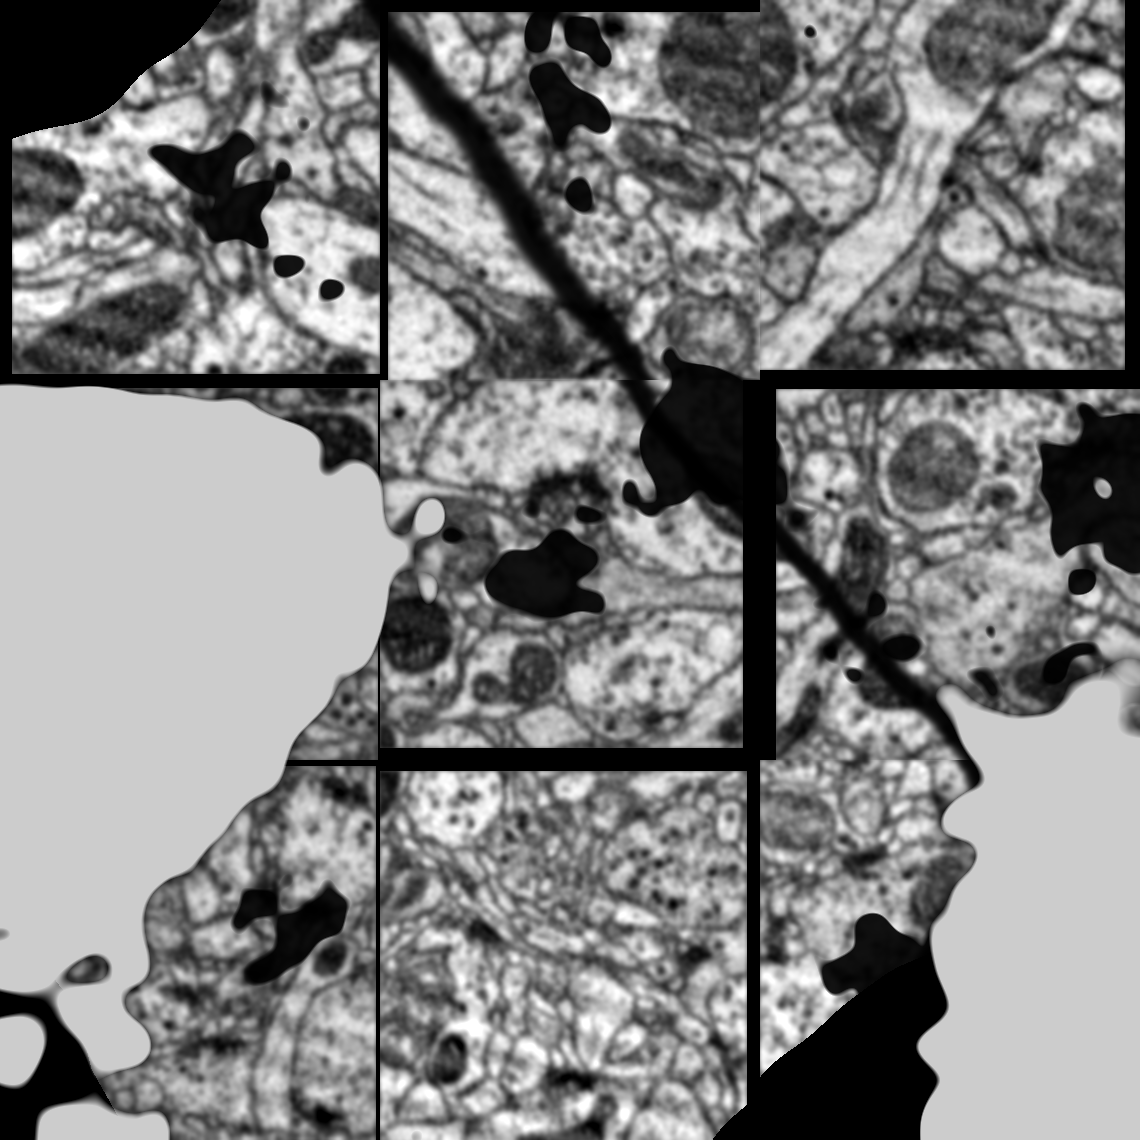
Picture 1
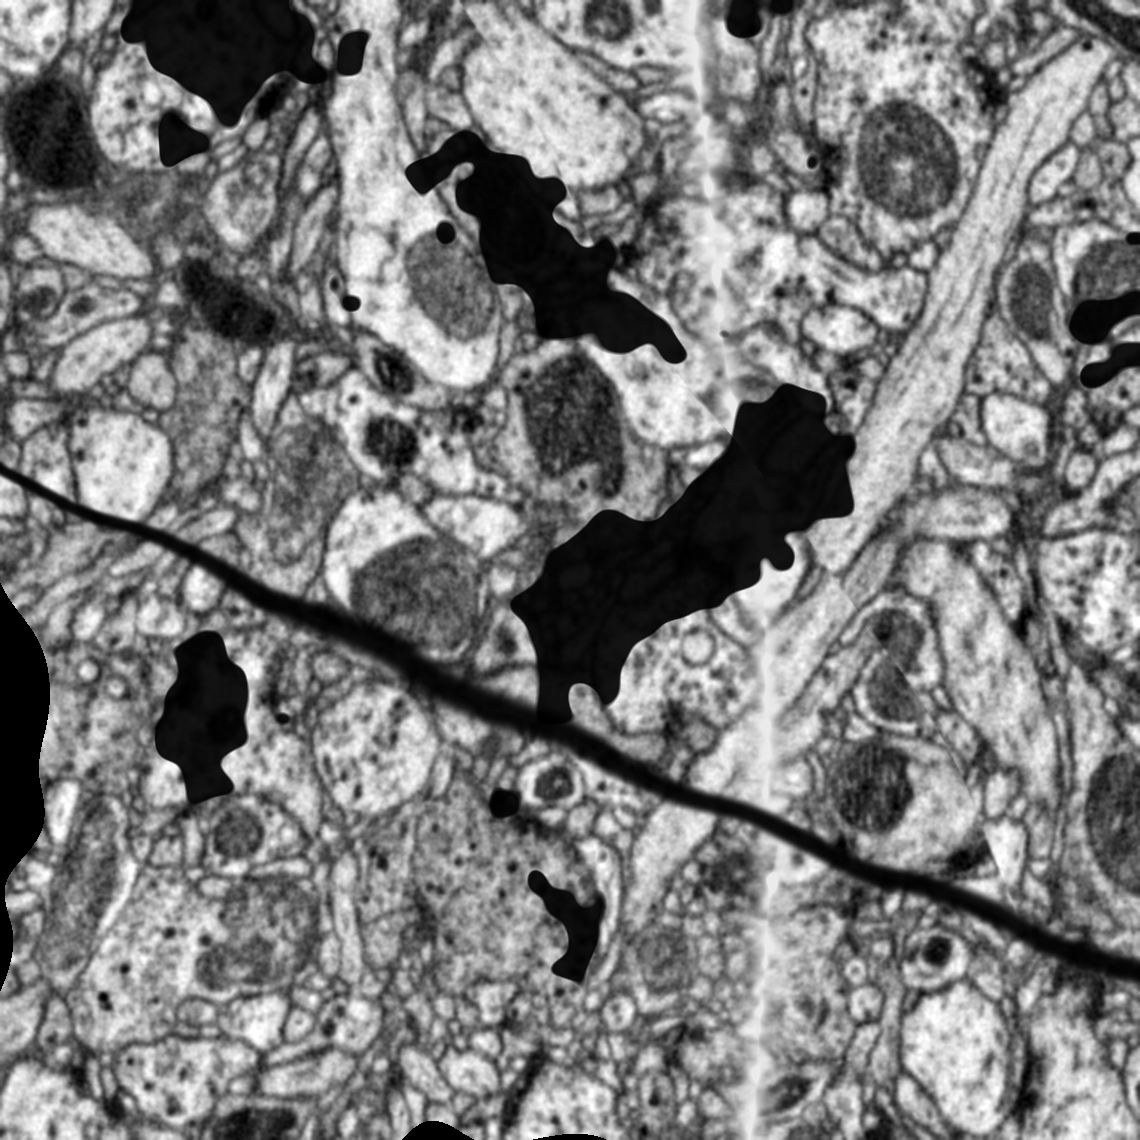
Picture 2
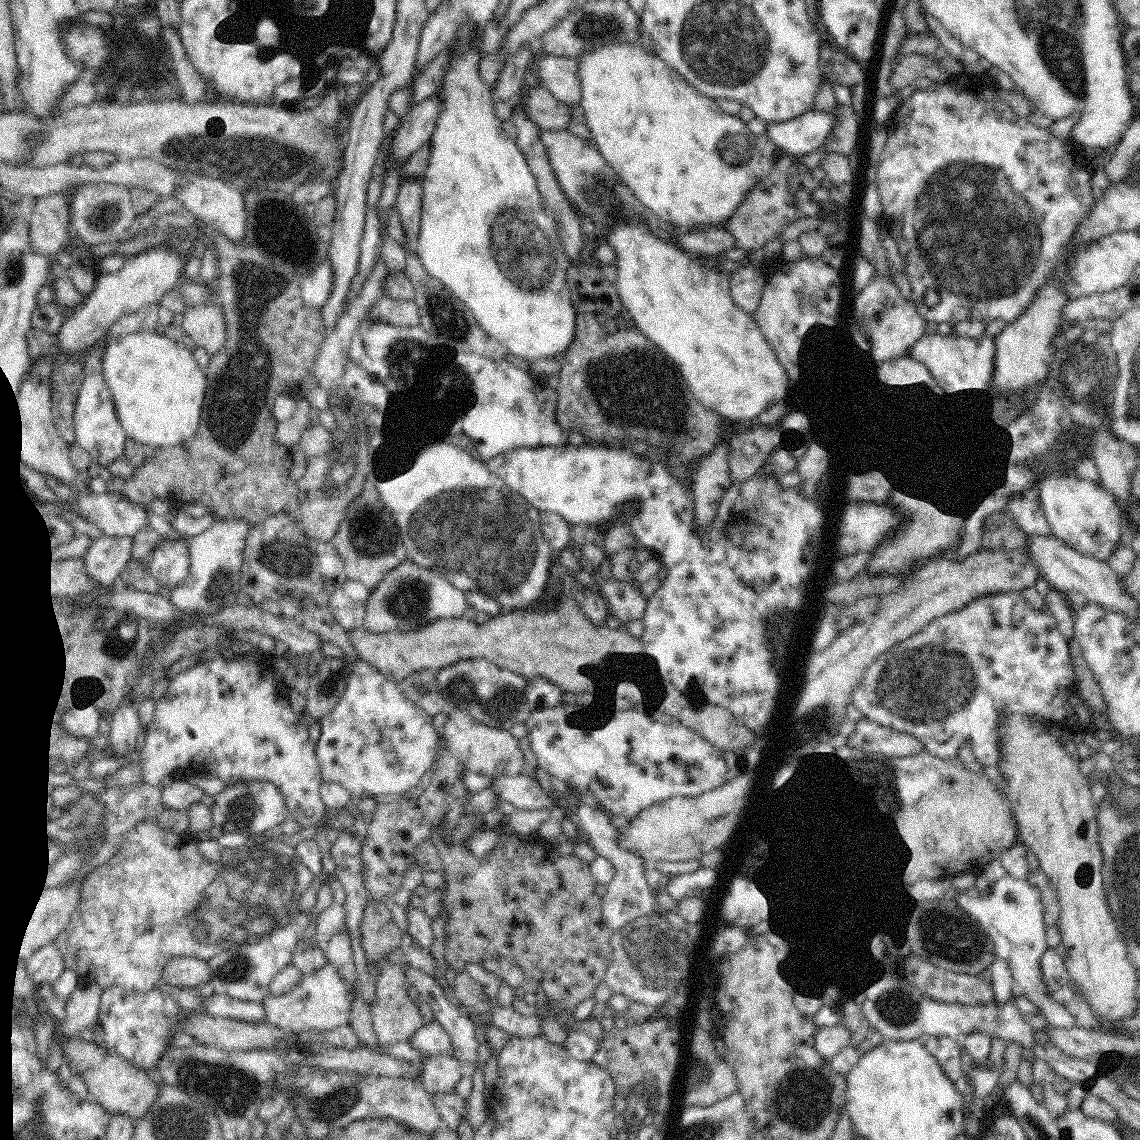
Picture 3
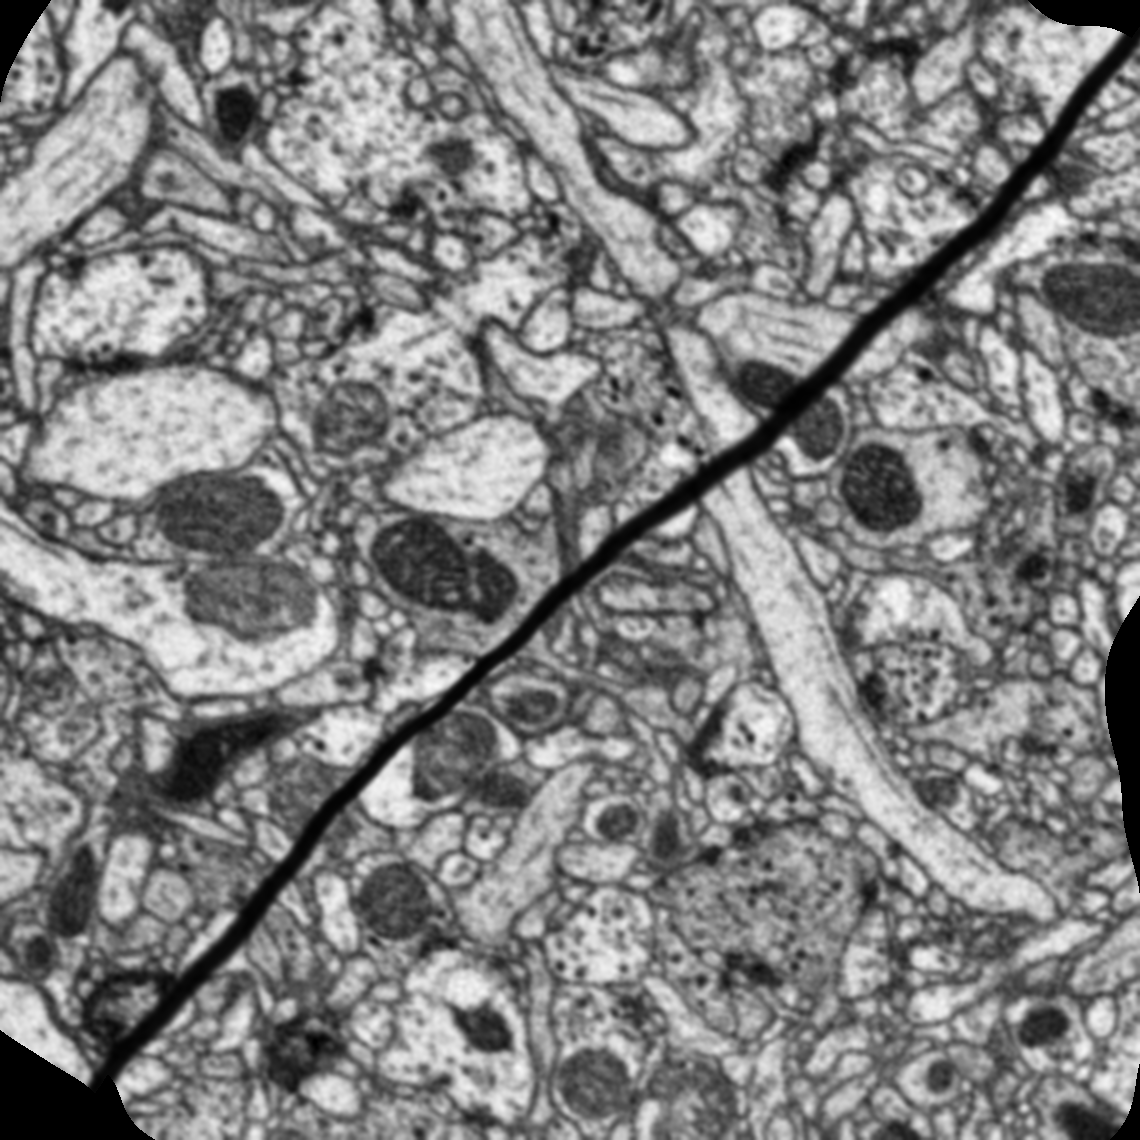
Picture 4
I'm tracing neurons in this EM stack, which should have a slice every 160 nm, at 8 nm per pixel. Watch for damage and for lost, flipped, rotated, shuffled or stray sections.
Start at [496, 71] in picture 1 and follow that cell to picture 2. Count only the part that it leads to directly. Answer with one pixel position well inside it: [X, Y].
[666, 106]

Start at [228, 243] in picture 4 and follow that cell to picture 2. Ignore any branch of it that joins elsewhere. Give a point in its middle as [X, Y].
[739, 77]

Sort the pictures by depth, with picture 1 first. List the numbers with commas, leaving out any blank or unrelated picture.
1, 3, 2, 4

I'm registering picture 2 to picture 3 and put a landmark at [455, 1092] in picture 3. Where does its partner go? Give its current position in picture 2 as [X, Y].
[468, 1118]

